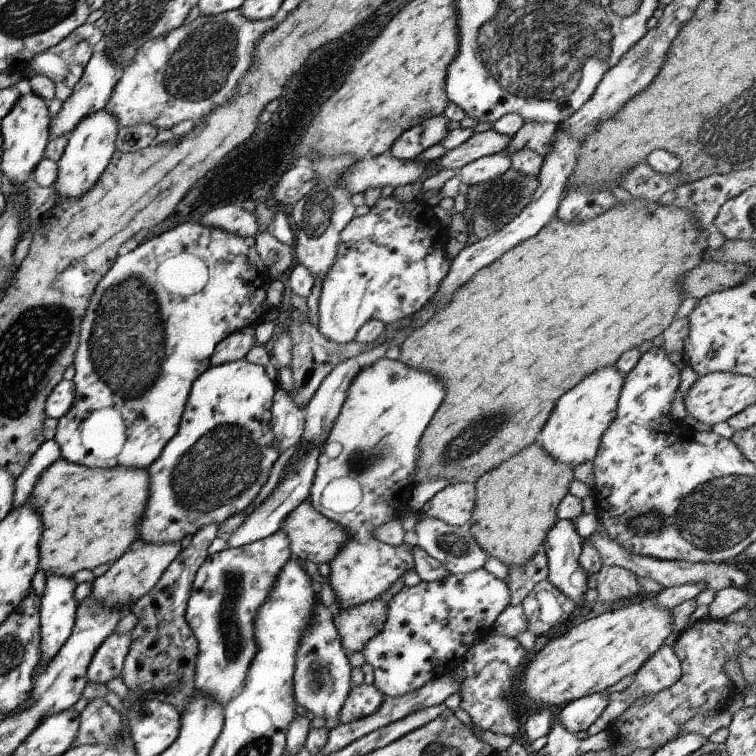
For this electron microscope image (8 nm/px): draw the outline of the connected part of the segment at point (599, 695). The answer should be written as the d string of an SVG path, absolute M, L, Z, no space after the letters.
M600 691L574 700L574 702L569 702L557 711L555 720L560 722L572 734L586 730L606 710L608 696L608 693Z

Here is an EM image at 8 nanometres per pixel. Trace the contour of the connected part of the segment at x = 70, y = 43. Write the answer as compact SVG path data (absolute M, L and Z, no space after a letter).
M88 22L88 24L84 23L82 26L76 28L74 32L70 32L60 44L56 44L56 46L34 56L34 58L30 60L26 72L28 72L30 76L32 76L32 74L48 76L54 83L55 97L64 102L64 100L72 94L75 84L81 79L86 64L88 64L90 58L92 58L96 44L98 44L98 42L102 40L102 36L104 36L102 32L102 28L96 28L96 26L90 24L90 22Z

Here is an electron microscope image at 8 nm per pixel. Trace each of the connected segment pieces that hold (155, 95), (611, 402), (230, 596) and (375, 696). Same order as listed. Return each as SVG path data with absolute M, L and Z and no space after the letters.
M234 9L218 16L200 15L190 24L148 40L124 68L104 110L114 114L119 129L148 122L168 130L182 120L198 122L236 96L242 76L254 62L256 42L276 24L275 18L248 20Z
M604 366L592 372L580 384L566 390L558 404L554 404L546 424L539 432L538 442L558 462L570 464L573 468L594 460L600 448L604 431L614 422L625 377L614 366Z
M280 528L264 540L208 555L204 564L196 572L184 616L198 643L198 656L195 662L195 690L214 698L222 708L226 708L226 704L240 694L240 690L246 682L250 664L258 652L258 644L254 640L256 612L268 600L268 596L274 588L273 584L278 580L278 574L282 572L282 568L288 564L291 558L288 536Z
M366 683L354 685L340 708L338 725L348 724L351 720L360 720L374 714L385 698L374 685Z

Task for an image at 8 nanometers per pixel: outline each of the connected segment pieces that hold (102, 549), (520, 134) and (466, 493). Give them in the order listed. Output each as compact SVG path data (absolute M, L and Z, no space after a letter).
M60 457L50 464L38 478L29 497L29 503L36 508L42 518L44 530L40 538L40 564L47 576L66 576L73 578L80 570L94 568L118 560L125 551L137 543L138 524L148 504L150 492L150 474L144 468L126 468L116 466L109 469L93 469L79 464L72 464Z
M526 122L510 140L504 153L511 156L522 148L530 148L544 157L550 152L556 128L557 124L552 122Z
M450 483L420 510L422 518L438 518L454 526L468 525L476 502L475 483Z

